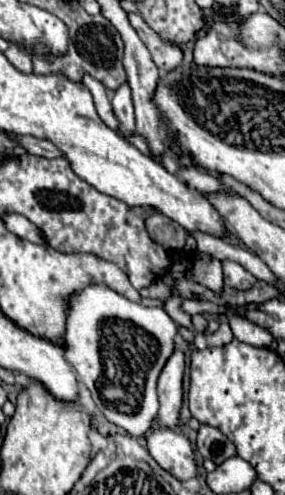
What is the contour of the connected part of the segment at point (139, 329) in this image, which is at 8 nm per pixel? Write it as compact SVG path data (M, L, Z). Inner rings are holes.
M89 285L83 291L73 293L69 303L71 303L71 309L67 315L65 347L63 347L67 361L73 365L79 379L89 389L95 405L105 415L105 419L125 429L133 437L143 437L153 427L153 419L159 409L155 385L165 361L175 349L173 339L177 335L177 325L173 323L173 319L167 315L163 307L145 307L141 303L133 303L105 285Z

